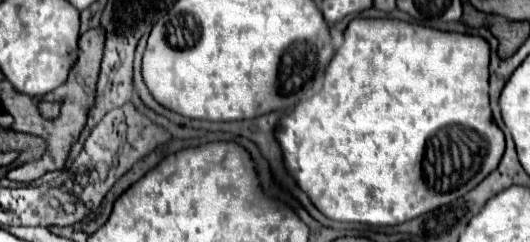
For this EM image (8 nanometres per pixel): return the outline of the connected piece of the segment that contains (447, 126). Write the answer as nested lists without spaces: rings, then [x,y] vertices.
[[[354,18],[344,32],[344,44],[336,50],[332,62],[326,68],[322,90],[312,98],[302,100],[294,108],[294,112],[290,112],[280,120],[276,128],[276,138],[282,146],[286,168],[296,178],[300,188],[312,198],[316,208],[322,210],[328,218],[338,222],[396,226],[464,196],[498,166],[504,154],[504,132],[492,120],[492,110],[489,106],[489,64],[490,44],[482,36],[442,32],[436,28],[392,18]]]

